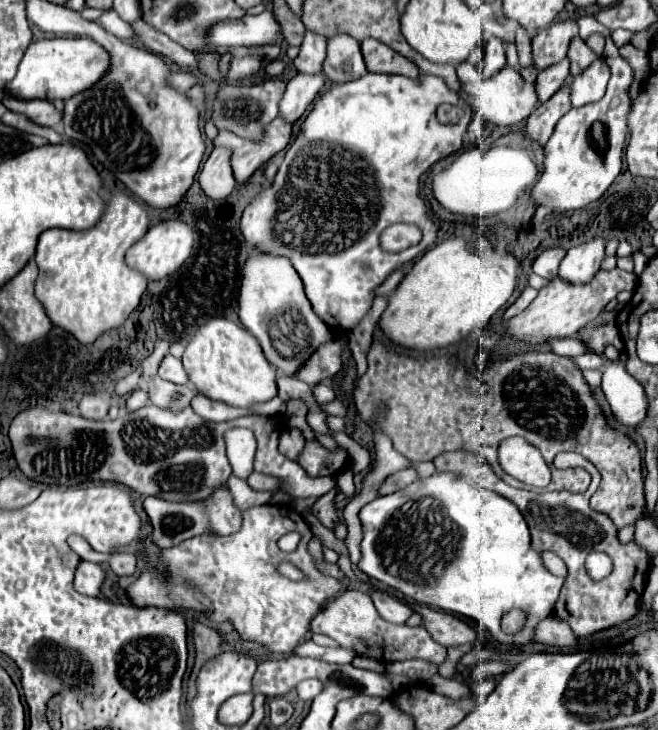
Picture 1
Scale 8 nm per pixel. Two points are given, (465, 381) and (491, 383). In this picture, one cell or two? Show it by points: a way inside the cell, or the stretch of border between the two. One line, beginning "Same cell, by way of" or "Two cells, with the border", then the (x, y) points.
Same cell, by way of (465, 389), (488, 399)

